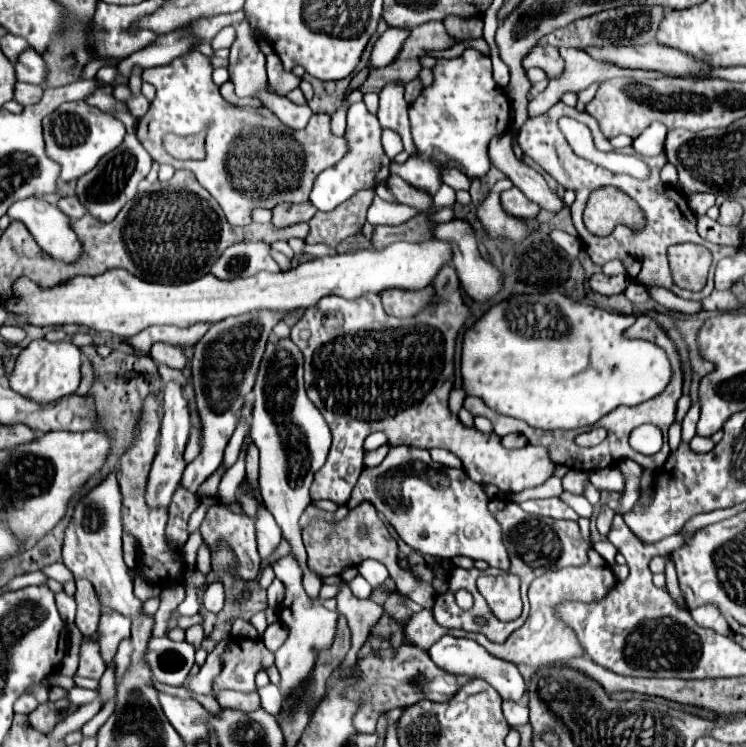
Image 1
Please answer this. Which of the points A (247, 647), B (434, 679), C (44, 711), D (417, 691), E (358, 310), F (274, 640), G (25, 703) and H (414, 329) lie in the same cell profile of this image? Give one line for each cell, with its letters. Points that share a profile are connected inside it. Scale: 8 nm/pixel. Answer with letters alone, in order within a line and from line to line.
A
B D
C
E H
F
G

